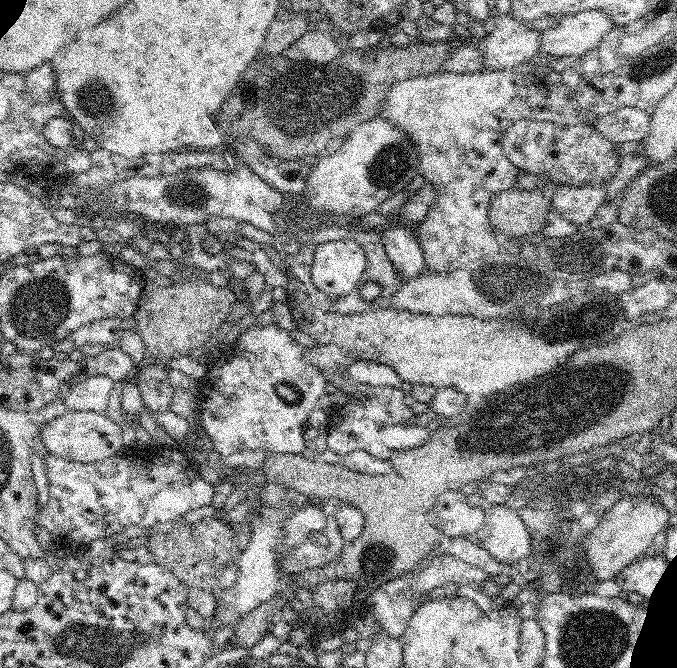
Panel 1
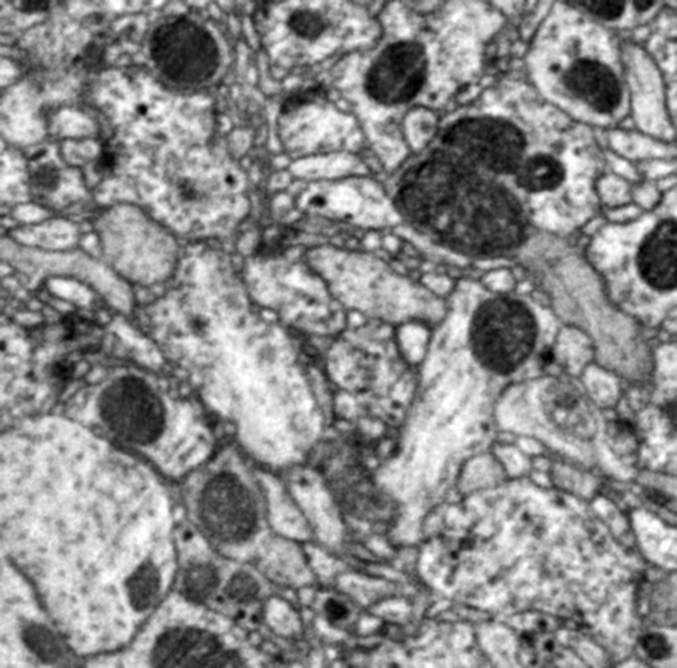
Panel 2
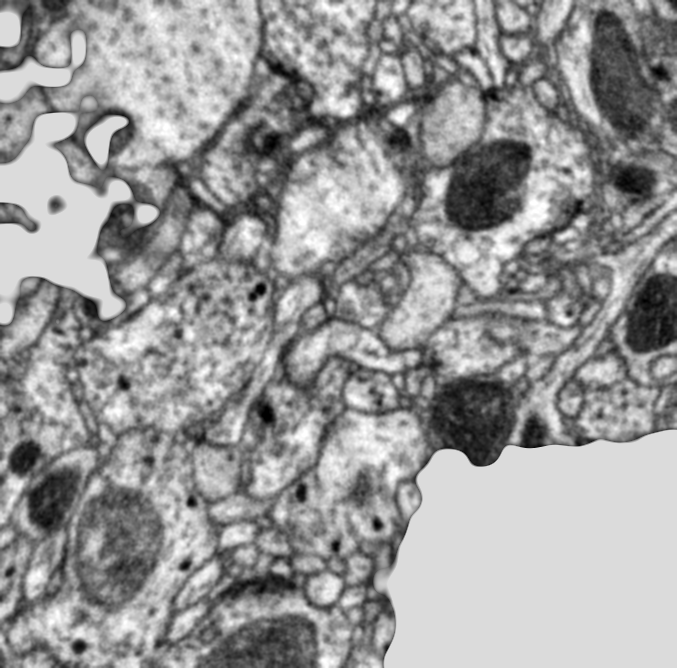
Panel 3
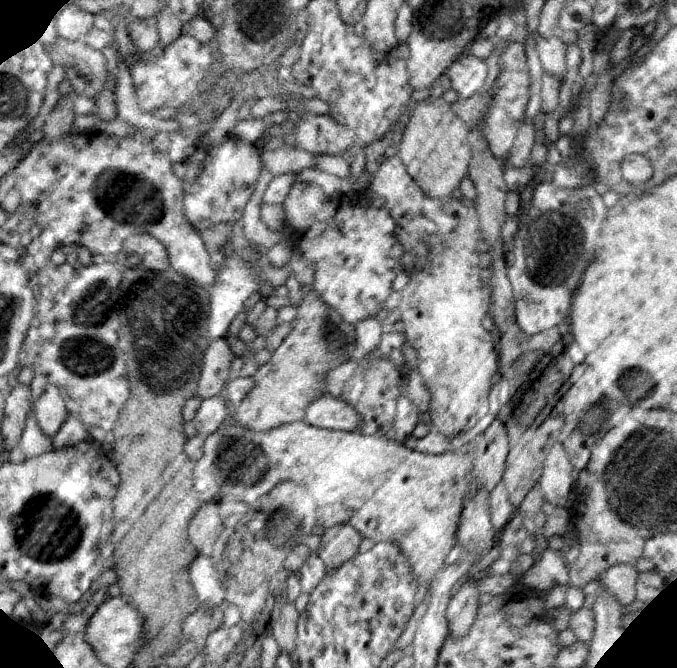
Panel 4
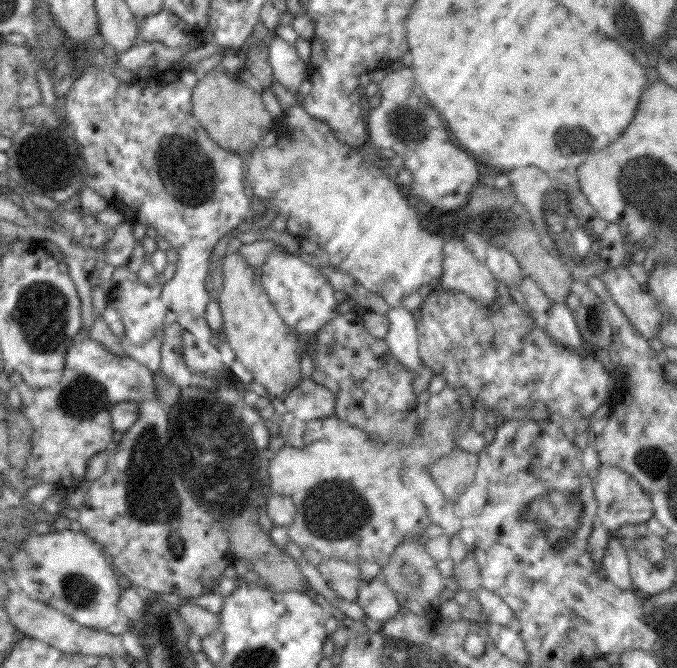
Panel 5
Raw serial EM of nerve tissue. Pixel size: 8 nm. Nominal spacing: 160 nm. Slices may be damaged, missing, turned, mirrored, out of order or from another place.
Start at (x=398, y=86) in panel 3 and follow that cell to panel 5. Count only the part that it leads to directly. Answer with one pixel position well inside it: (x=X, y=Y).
(x=287, y=67)

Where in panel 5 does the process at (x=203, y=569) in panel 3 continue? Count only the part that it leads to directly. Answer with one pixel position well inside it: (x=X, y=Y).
(x=495, y=609)

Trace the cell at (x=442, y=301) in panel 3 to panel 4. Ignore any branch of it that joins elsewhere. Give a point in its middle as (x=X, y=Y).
(x=289, y=383)

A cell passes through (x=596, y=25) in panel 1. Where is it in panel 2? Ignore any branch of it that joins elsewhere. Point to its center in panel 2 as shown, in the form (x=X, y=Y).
(x=395, y=610)

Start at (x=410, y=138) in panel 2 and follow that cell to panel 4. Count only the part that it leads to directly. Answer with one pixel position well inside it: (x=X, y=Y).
(x=143, y=253)

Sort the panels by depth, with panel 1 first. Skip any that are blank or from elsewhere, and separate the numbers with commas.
1, 4, 2, 5, 3

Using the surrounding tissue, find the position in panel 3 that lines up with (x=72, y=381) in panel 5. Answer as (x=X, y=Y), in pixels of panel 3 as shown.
(x=615, y=372)

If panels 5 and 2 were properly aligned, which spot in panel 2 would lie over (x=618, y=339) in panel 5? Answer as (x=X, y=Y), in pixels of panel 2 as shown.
(x=338, y=625)

